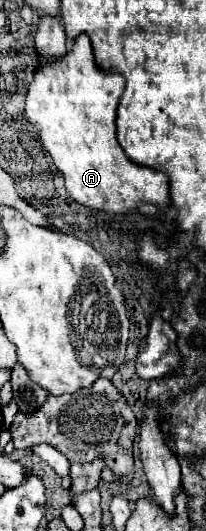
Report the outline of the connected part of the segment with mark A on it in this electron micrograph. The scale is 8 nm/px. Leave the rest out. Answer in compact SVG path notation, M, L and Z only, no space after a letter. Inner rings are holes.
M85 34L71 44L69 54L63 58L53 62L39 58L39 62L41 68L29 84L25 116L39 130L43 148L65 176L67 194L81 206L111 212L113 216L127 216L141 204L151 204L163 214L171 204L167 174L131 162L117 142L115 118L125 78L119 72L103 70L95 62Z

